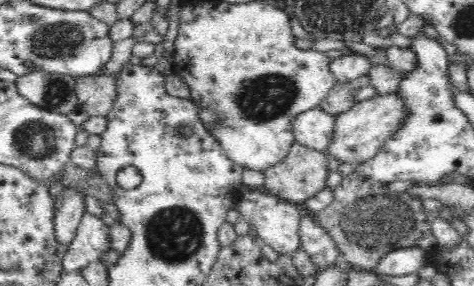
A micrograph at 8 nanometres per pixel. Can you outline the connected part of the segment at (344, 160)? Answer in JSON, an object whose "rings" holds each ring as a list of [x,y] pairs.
{"rings":[[[396,94],[375,95],[369,100],[351,105],[347,110],[334,116],[333,134],[322,153],[326,159],[335,160],[340,164],[355,165],[372,159],[381,143],[397,130],[402,116],[402,104]]]}

